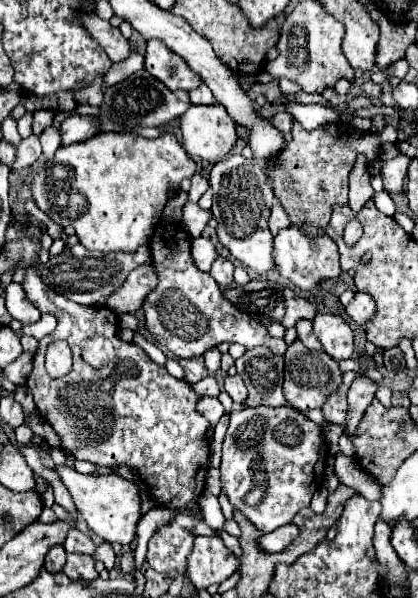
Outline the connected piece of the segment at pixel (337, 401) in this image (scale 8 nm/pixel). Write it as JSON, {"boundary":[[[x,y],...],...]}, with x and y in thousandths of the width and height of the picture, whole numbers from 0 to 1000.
{"boundary":[[[825,622],[818,627],[816,645],[782,662],[778,676],[768,679],[768,689],[773,689],[773,699],[778,706],[787,709],[811,709],[811,712],[825,712],[825,699],[830,699],[830,654],[844,637],[847,622]]]}

